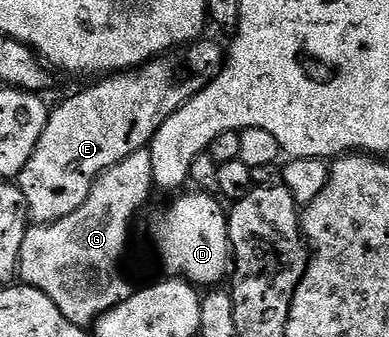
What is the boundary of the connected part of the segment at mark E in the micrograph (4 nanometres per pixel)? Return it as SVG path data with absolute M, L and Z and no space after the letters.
M207 39L194 41L184 51L188 51L183 60L191 75L184 80L174 80L174 66L166 64L166 59L156 58L134 70L108 75L95 82L100 84L50 109L35 153L25 162L17 177L21 194L25 194L27 215L35 224L52 224L78 210L85 198L89 198L89 190L101 173L129 158L129 154L144 151L155 132L161 130L165 118L177 114L189 98L217 78L225 63L225 48L217 41Z

